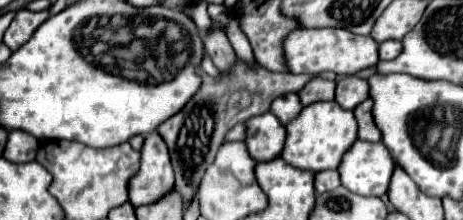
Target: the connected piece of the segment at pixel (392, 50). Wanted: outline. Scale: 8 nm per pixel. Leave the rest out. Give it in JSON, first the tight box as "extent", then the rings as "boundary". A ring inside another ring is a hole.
{"extent":[379,40,401,60],"boundary":[[[385,40],[379,44],[379,60],[393,60],[401,54],[401,42],[399,40]]]}

